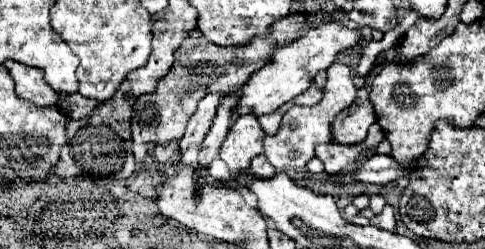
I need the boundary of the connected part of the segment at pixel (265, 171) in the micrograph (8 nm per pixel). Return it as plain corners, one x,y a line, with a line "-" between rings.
260,154
252,160
252,166
248,172
250,172
250,176
256,176
256,178
272,178
276,174
276,170
268,164
264,154

